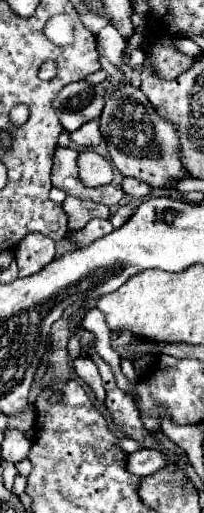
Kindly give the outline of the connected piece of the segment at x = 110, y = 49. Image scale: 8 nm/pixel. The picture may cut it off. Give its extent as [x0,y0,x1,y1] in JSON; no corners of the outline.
[96,24,125,67]

